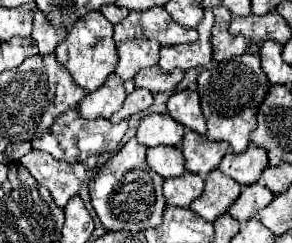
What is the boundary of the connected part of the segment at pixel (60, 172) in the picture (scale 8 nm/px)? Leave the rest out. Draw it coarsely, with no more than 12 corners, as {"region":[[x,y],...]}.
{"region":[[32,150],[20,164],[64,208],[96,158],[66,164]]}

